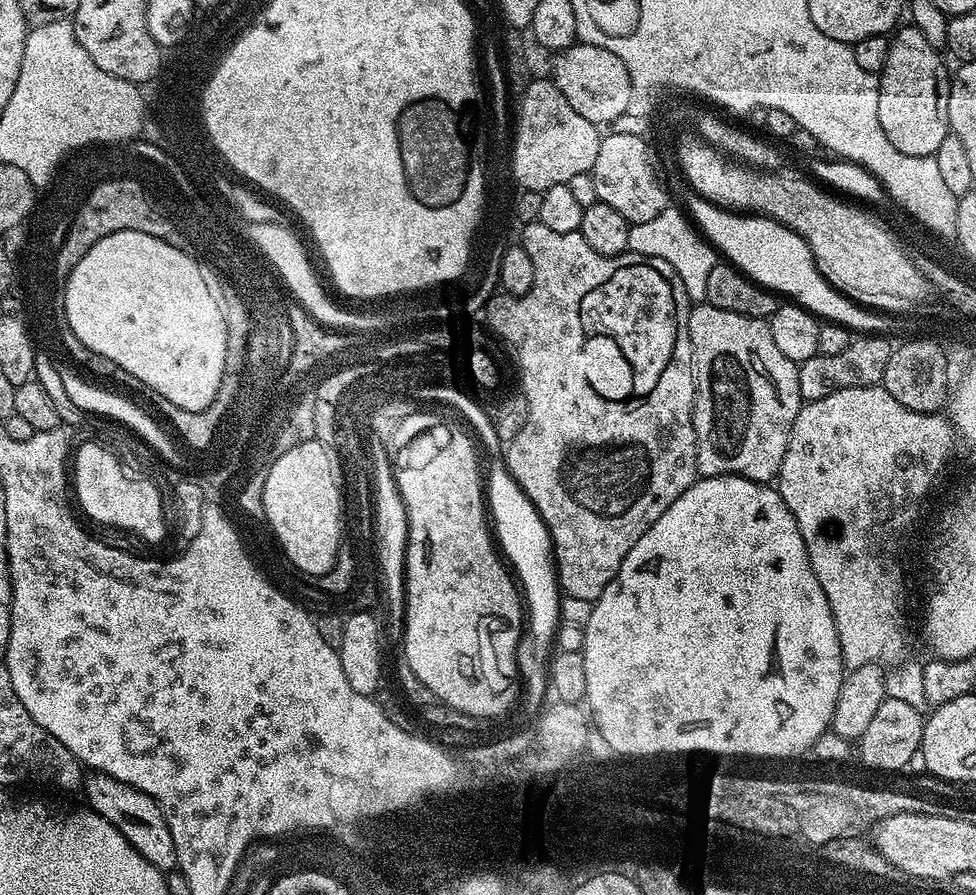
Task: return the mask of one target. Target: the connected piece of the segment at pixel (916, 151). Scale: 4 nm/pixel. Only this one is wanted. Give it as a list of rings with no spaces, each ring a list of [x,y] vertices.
[[[897,27],[888,42],[888,53],[878,73],[878,122],[886,138],[902,154],[935,156],[938,146],[950,134],[948,99],[950,98],[950,68],[944,65],[941,53],[917,28]]]

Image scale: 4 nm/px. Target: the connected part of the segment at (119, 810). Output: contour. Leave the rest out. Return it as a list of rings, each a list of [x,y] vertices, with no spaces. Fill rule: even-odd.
[[[89,771],[84,777],[82,793],[88,804],[109,824],[150,866],[167,870],[177,866],[174,834],[170,834],[170,826],[166,826],[166,818],[162,814],[160,804],[150,794],[130,786],[126,782],[118,782],[118,778],[110,778],[105,772]]]

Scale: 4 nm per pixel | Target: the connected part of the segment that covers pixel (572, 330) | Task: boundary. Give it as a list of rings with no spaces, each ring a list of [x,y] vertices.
[[[539,222],[523,225],[522,231],[524,231],[522,246],[526,250],[526,254],[530,254],[530,258],[534,262],[534,286],[525,296],[509,296],[507,294],[493,295],[492,299],[486,305],[490,310],[490,327],[493,333],[497,337],[501,336],[510,347],[516,348],[516,360],[520,363],[520,380],[524,383],[522,394],[528,403],[528,413],[526,414],[526,422],[522,426],[522,430],[518,430],[518,434],[506,446],[506,452],[508,452],[506,465],[509,474],[516,480],[522,491],[525,492],[529,502],[535,506],[536,513],[540,516],[540,521],[548,527],[548,539],[552,541],[552,555],[554,557],[556,578],[563,595],[573,596],[574,598],[586,598],[587,600],[595,602],[602,594],[602,590],[606,590],[608,583],[618,574],[618,570],[622,566],[626,554],[630,554],[630,550],[634,550],[634,542],[638,542],[638,538],[642,538],[642,534],[646,534],[646,530],[650,530],[650,526],[654,522],[658,522],[658,518],[662,518],[662,514],[666,514],[668,507],[691,484],[696,483],[698,479],[698,473],[696,471],[696,435],[694,434],[694,426],[692,425],[692,411],[696,405],[696,377],[692,362],[692,343],[690,342],[690,334],[688,333],[690,301],[686,290],[682,286],[682,282],[678,278],[678,274],[674,274],[670,262],[662,262],[662,258],[650,258],[649,256],[643,256],[631,250],[623,252],[621,256],[599,256],[598,254],[594,254],[594,250],[590,250],[590,246],[586,246],[586,238],[582,238],[582,234],[579,231],[571,232],[570,234],[558,234],[554,230],[550,230],[550,226],[542,226]]]

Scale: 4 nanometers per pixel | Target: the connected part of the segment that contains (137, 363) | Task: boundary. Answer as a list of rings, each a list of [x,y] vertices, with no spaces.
[[[141,232],[110,234],[98,241],[69,274],[64,292],[65,317],[69,322],[70,330],[88,348],[88,351],[102,354],[102,358],[122,366],[122,370],[126,370],[130,374],[134,374],[134,378],[146,382],[146,386],[150,386],[156,395],[168,398],[170,402],[174,402],[175,406],[192,412],[204,411],[214,402],[215,395],[218,394],[228,351],[226,350],[226,322],[220,309],[220,302],[217,293],[213,291],[210,284],[204,281],[203,275],[205,276],[205,273],[202,271],[201,265],[197,264],[183,247],[167,244],[164,240]]]

